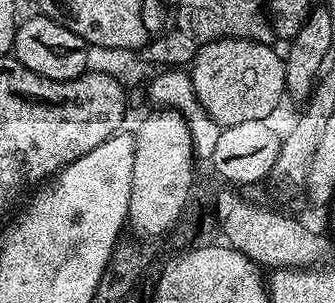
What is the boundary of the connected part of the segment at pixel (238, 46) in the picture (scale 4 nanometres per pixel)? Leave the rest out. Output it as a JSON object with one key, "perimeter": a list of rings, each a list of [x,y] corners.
{"perimeter":[[[221,38],[199,48],[188,72],[200,105],[207,111],[208,117],[221,128],[240,125],[243,121],[269,120],[270,114],[278,107],[278,102],[286,95],[286,64],[283,56],[270,48],[271,44],[256,39]]]}

